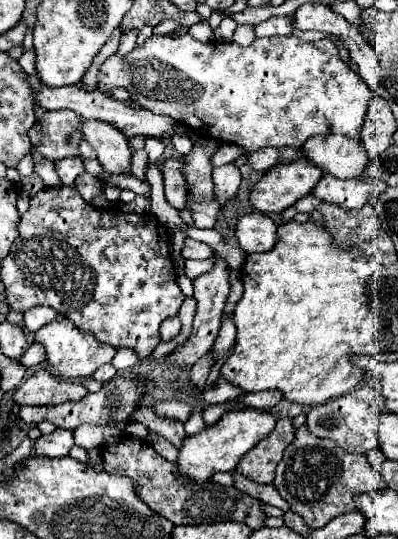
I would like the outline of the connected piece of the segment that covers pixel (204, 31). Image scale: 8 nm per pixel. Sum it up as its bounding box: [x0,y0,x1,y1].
[189,20,215,44]

